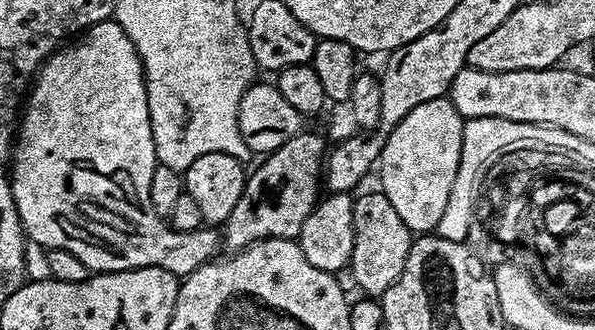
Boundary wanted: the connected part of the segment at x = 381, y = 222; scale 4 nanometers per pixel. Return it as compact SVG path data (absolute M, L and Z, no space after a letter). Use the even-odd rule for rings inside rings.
M361 193L354 197L354 246L348 273L354 276L355 283L366 292L363 294L367 298L381 299L404 271L412 234L404 219L396 215L396 207L388 203L385 193Z

